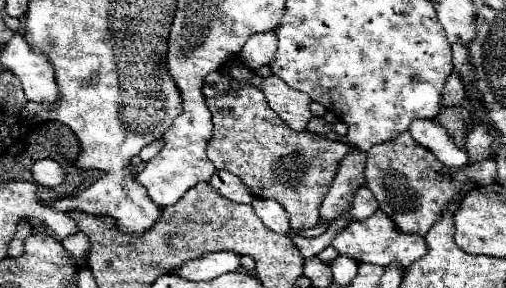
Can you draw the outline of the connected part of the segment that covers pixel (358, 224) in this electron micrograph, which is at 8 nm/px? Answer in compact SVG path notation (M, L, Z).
M377 210L367 220L353 220L353 222L349 222L333 238L333 248L337 248L343 256L349 256L357 264L369 262L369 264L377 264L377 266L383 266L383 268L387 268L391 264L399 264L403 270L407 270L413 262L417 262L423 254L427 254L425 238L421 238L419 234L405 234L405 232L401 232L395 226L395 222L383 210Z

